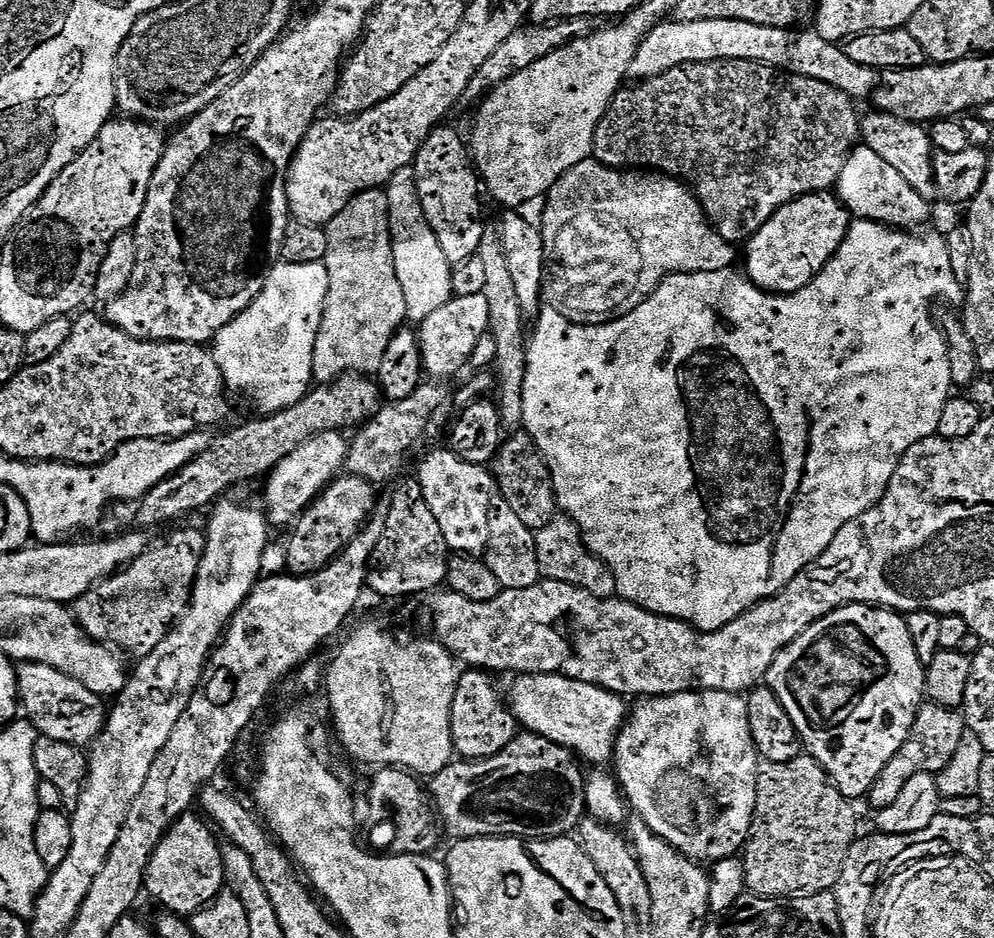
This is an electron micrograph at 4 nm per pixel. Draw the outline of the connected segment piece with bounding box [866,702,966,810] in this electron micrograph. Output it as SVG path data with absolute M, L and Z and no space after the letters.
M921 703L916 710L916 717L912 723L912 729L908 731L906 742L900 747L898 754L894 754L894 758L890 758L890 762L882 770L882 774L878 774L871 790L868 791L867 803L872 803L873 809L876 810L888 808L894 802L894 798L898 798L898 794L902 794L902 786L906 786L906 782L910 778L914 778L920 772L933 774L943 772L955 759L956 750L963 736L966 736L966 725L959 711L944 708L941 704Z

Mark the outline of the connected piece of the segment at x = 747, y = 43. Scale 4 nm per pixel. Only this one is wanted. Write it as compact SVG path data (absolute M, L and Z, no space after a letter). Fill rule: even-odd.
M675 18L665 19L649 31L636 52L631 53L628 72L637 81L649 80L671 68L683 64L701 64L715 60L753 60L768 64L796 76L814 78L826 82L847 96L868 97L877 87L877 73L871 68L858 66L846 58L840 44L823 40L814 30L800 32L774 26L754 26L754 22L738 22L730 18L714 18L706 22L682 22Z

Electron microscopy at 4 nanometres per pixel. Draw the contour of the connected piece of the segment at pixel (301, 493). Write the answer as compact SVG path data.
M325 432L323 436L310 438L276 464L267 477L268 504L274 515L295 517L328 487L345 463L349 445L342 437L340 432Z

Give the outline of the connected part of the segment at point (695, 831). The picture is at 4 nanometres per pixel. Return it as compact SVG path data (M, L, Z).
M683 692L669 696L650 696L639 701L636 709L631 709L630 715L625 719L623 727L616 736L614 749L614 777L623 792L629 809L632 808L640 815L640 820L657 836L657 841L669 844L681 855L690 860L705 862L711 859L717 862L724 857L731 857L743 849L744 841L752 825L753 793L750 791L750 772L748 776L748 759L754 756L753 737L748 729L747 706L748 701L743 695L735 692Z

